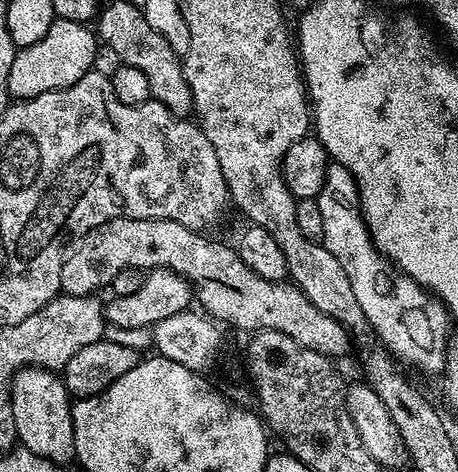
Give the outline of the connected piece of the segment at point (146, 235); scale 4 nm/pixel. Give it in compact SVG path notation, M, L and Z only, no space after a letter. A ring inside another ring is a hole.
M115 219L98 225L93 231L83 236L84 240L76 248L69 250L64 257L62 265L62 277L60 278L60 290L65 295L87 295L89 297L97 294L99 287L107 288L118 273L127 267L138 267L141 269L167 269L178 273L182 278L188 280L192 285L194 299L197 304L213 320L221 324L229 323L240 331L255 333L258 331L277 331L286 333L298 341L298 345L306 345L306 349L314 349L318 353L329 357L344 355L350 347L350 336L346 328L334 317L322 313L322 309L310 305L306 293L296 288L291 281L275 283L266 277L258 277L246 261L242 261L239 250L235 246L227 247L216 239L207 239L207 234L199 231L191 231L186 225L169 219Z

